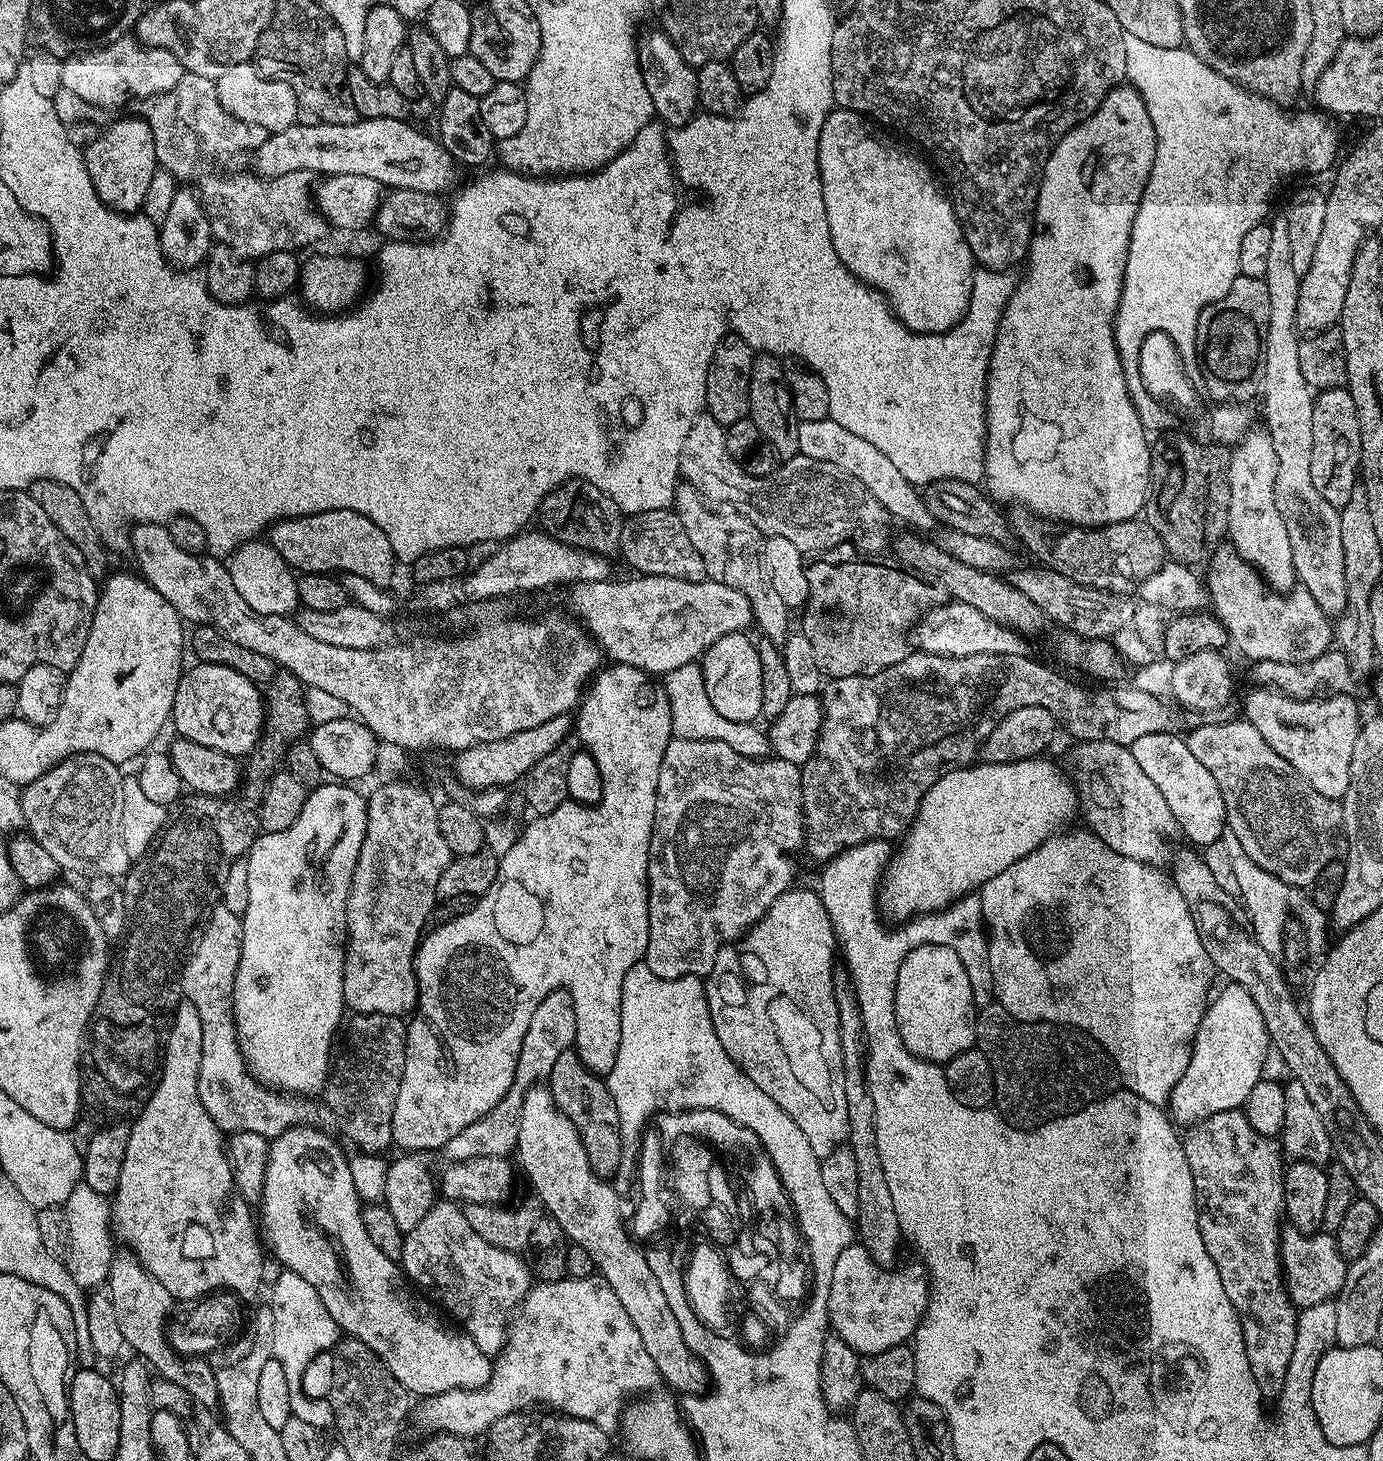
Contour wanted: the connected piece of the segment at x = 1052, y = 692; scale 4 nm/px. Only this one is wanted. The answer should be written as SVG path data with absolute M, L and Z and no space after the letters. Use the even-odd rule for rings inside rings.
M919 650L909 651L905 660L897 664L892 664L886 670L882 670L873 676L851 676L850 678L838 678L837 680L829 679L822 688L824 717L822 718L822 726L820 727L820 737L816 743L814 754L800 768L800 802L802 805L802 819L804 821L804 848L806 852L809 852L816 860L829 862L835 859L840 852L866 843L868 840L891 838L890 836L896 835L899 837L911 825L912 821L916 819L916 813L920 811L920 803L926 794L926 790L930 790L930 786L934 786L934 782L938 782L938 778L942 778L959 768L969 767L981 755L986 738L990 738L990 730L994 730L994 726L998 726L998 722L1002 722L1002 718L1006 718L1006 714L1018 710L1022 706L1042 706L1046 710L1050 710L1050 714L1056 719L1057 725L1063 731L1065 728L1070 735L1077 736L1075 738L1077 741L1109 740L1110 742L1127 746L1138 742L1138 738L1143 738L1145 734L1158 734L1159 732L1175 732L1180 734L1185 730L1196 728L1199 724L1218 724L1222 720L1220 712L1203 713L1187 710L1175 710L1176 712L1171 712L1164 705L1165 701L1161 697L1154 694L1146 694L1146 690L1138 690L1131 686L1112 689L1104 686L1102 688L1104 689L1101 692L1096 692L1091 696L1086 689L1079 688L1076 684L1071 684L1066 677L1059 676L1056 672L1051 672L1046 665L1039 664L1036 660L1031 660L1028 654L1018 656L1014 654L978 654L974 656L946 657L934 656L928 652L921 652Z

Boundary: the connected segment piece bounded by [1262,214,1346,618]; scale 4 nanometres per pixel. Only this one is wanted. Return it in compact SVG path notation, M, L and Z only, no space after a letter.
M1283 214L1276 216L1276 221L1271 221L1270 227L1272 233L1270 234L1270 251L1266 253L1266 274L1264 275L1264 281L1266 282L1266 291L1270 293L1270 322L1268 323L1268 329L1266 330L1266 338L1264 339L1264 382L1262 385L1262 401L1264 400L1264 420L1263 423L1266 425L1270 438L1274 442L1274 454L1278 454L1278 478L1274 478L1274 502L1278 506L1278 514L1282 514L1282 522L1286 522L1286 534L1290 534L1290 550L1294 554L1294 570L1296 571L1297 581L1306 589L1310 590L1310 594L1314 598L1314 602L1318 602L1318 606L1322 606L1322 610L1330 618L1335 618L1341 613L1343 613L1344 607L1346 606L1346 574L1344 573L1344 559L1342 558L1342 522L1340 521L1340 509L1330 506L1330 502L1326 502L1326 498L1322 498L1322 494L1318 494L1318 490L1314 490L1314 482L1310 482L1310 458L1308 457L1312 453L1312 402L1314 399L1313 389L1309 388L1308 383L1304 378L1302 378L1302 370L1298 367L1298 346L1301 342L1301 337L1296 331L1296 311L1298 310L1298 290L1300 289L1300 278L1301 273L1294 270L1294 262L1292 262L1292 256L1290 251L1290 234L1286 230L1286 218Z

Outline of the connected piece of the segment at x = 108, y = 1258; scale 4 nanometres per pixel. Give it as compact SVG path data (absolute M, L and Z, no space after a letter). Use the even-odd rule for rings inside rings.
M81 1182L74 1190L70 1190L70 1198L62 1205L66 1214L66 1230L68 1231L67 1268L71 1278L83 1290L96 1288L107 1281L114 1255L114 1233L112 1230L112 1202L109 1197L90 1190Z

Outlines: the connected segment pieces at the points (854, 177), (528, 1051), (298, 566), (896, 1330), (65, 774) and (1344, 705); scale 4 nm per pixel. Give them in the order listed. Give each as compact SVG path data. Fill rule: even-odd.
M836 108L828 113L824 125L820 131L820 145L816 153L820 163L820 181L822 182L822 202L826 206L826 222L830 226L830 238L834 242L834 250L838 258L862 283L868 284L874 291L879 292L888 301L893 314L910 329L911 332L922 334L934 334L950 330L958 321L964 319L970 306L970 290L972 289L972 273L974 261L972 251L966 242L966 238L960 229L958 218L952 209L951 199L936 185L932 172L916 156L903 152L896 144L883 140L877 129L871 123L866 122L865 117L858 112L851 112L845 108Z
M564 988L554 990L538 1002L538 1010L534 1010L534 1018L530 1018L530 1030L526 1030L526 1038L522 1038L522 1050L518 1054L518 1066L514 1070L514 1082L510 1090L478 1122L466 1126L462 1134L454 1134L450 1142L442 1149L445 1161L469 1160L479 1156L508 1156L515 1153L518 1142L518 1128L522 1126L522 1104L526 1102L526 1094L541 1082L547 1081L550 1070L554 1070L554 1061L564 1052L569 1051L576 1042L576 1019L574 1018L574 998Z
M349 508L316 512L314 515L299 516L296 519L277 520L268 530L268 541L280 552L286 563L295 571L310 573L336 572L340 564L358 577L366 578L379 588L389 589L398 569L386 532L364 514Z
M859 1242L842 1250L842 1254L838 1254L838 1262L834 1262L828 1323L831 1331L861 1357L890 1350L890 1346L908 1344L915 1337L916 1327L928 1308L930 1285L923 1264L902 1264L885 1266L874 1262L868 1249Z
M80 752L76 756L68 756L61 764L55 764L50 771L42 774L34 782L23 785L19 797L27 831L44 847L46 854L50 854L50 858L54 858L54 862L58 862L61 870L68 870L68 868L85 868L86 873L93 876L111 876L115 878L127 876L130 861L126 854L126 846L122 842L122 782L124 781L124 777L125 773L122 771L121 765L110 762L106 758L102 758L93 752Z
M1259 686L1244 696L1243 719L1266 738L1266 742L1318 794L1343 801L1346 786L1350 786L1350 758L1354 758L1354 742L1360 733L1360 708L1348 694L1329 694L1319 700L1299 700L1272 688Z

